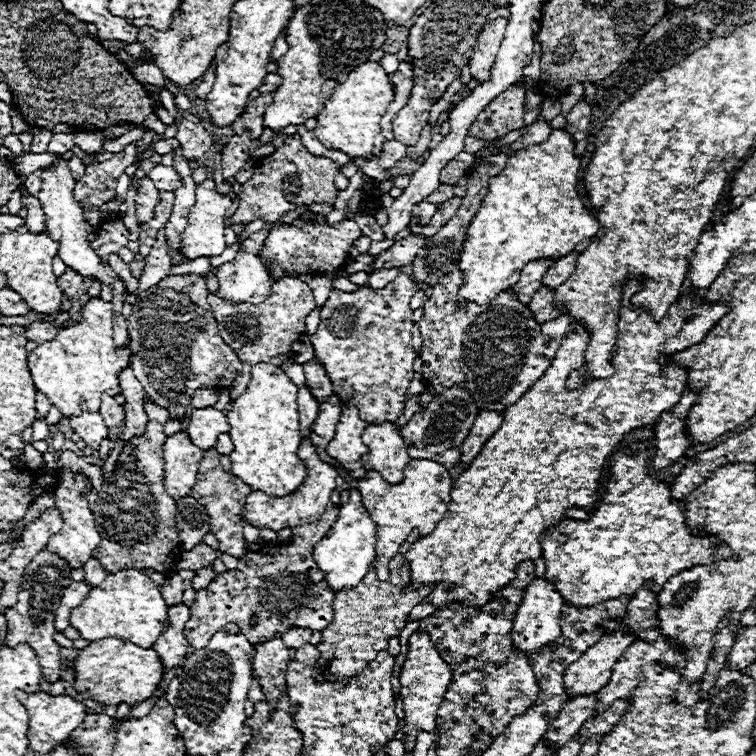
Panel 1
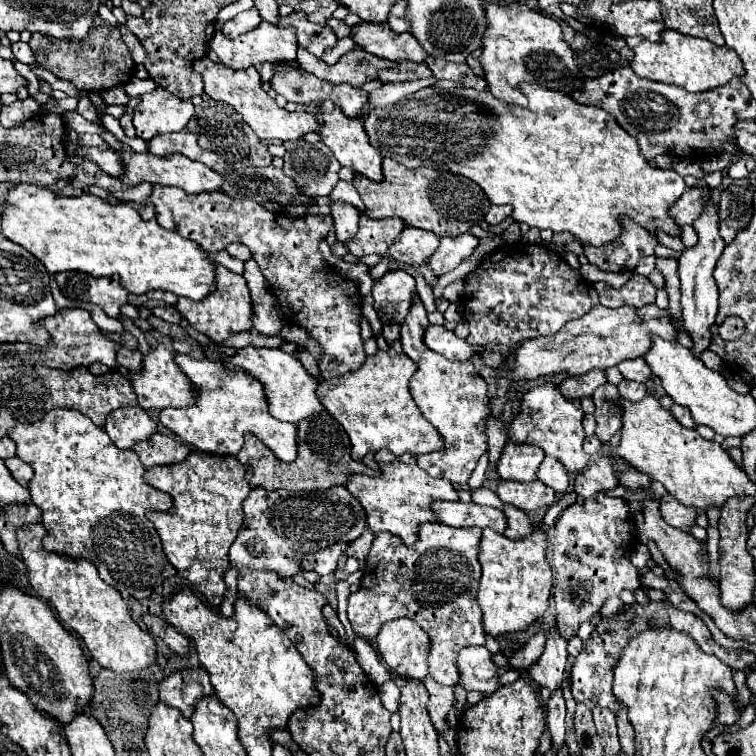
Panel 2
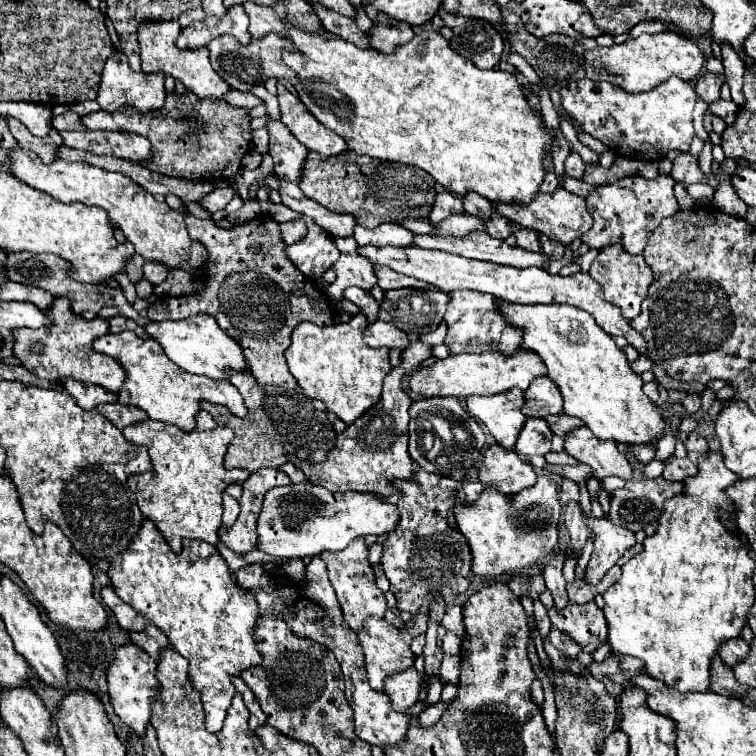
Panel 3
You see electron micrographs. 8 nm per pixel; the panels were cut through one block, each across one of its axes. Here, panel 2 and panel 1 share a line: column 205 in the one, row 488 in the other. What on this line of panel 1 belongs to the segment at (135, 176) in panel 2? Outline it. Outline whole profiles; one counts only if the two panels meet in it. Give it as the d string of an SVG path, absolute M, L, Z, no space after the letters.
M188 434L168 436L164 444L164 488L168 496L182 498L194 488L198 464L202 460L202 450L196 448Z

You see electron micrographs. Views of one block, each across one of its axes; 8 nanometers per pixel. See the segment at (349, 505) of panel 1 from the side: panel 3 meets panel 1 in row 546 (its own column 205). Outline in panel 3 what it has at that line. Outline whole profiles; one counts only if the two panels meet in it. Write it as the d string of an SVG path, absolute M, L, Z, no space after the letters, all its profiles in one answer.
M200 314L194 318L184 318L184 320L162 320L162 322L148 322L144 326L144 330L148 332L150 338L158 340L158 344L162 346L162 350L166 352L166 356L182 366L184 370L192 372L192 374L204 374L208 378L214 380L226 380L226 368L234 368L234 370L244 370L246 362L242 356L242 348L240 344L226 336L216 320L208 314Z

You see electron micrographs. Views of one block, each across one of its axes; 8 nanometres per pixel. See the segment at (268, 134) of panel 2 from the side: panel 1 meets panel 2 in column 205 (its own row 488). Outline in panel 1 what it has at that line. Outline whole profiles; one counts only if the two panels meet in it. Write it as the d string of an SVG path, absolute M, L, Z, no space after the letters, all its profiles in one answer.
M62 468L60 482L56 488L56 508L60 510L64 524L62 524L62 530L58 532L58 536L50 538L48 552L64 558L68 562L68 566L74 570L82 568L84 562L92 556L92 550L98 548L98 544L100 544L100 534L96 530L94 514L88 508L88 498L82 498L82 492L90 494L90 490L92 490L92 486L88 480L84 480L80 474L74 478L74 472L70 472L68 468Z

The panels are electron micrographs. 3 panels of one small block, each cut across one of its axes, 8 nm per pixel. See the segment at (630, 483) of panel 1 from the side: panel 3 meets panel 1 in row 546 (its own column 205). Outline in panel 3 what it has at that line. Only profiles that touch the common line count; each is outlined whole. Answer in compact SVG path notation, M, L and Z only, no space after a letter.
M144 518L142 530L138 530L138 538L134 538L134 542L130 544L130 550L118 554L118 558L110 562L108 578L112 582L114 592L126 604L136 608L142 616L146 616L154 626L158 626L166 634L170 648L182 654L190 662L188 674L192 686L200 692L202 698L202 706L206 714L204 726L208 732L216 734L222 730L226 710L230 708L232 696L236 694L232 676L240 676L242 670L262 662L260 652L256 650L252 638L252 630L258 620L258 604L254 594L250 594L248 590L240 588L234 582L232 570L228 568L228 564L224 562L224 558L214 546L202 540L186 540L182 546L184 546L182 552L174 554L168 542L164 540L164 536L154 526L154 522Z

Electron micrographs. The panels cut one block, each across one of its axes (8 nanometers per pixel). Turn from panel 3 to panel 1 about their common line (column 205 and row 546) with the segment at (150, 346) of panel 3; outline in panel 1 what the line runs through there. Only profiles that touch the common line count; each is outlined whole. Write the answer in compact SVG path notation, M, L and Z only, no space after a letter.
M410 460L404 470L402 484L386 484L378 472L368 470L364 478L358 480L358 490L362 494L362 504L366 506L370 518L376 522L376 560L374 570L378 580L388 578L386 562L398 554L398 548L412 530L418 530L420 536L428 536L436 524L442 520L448 504L452 478L448 470L432 460Z

